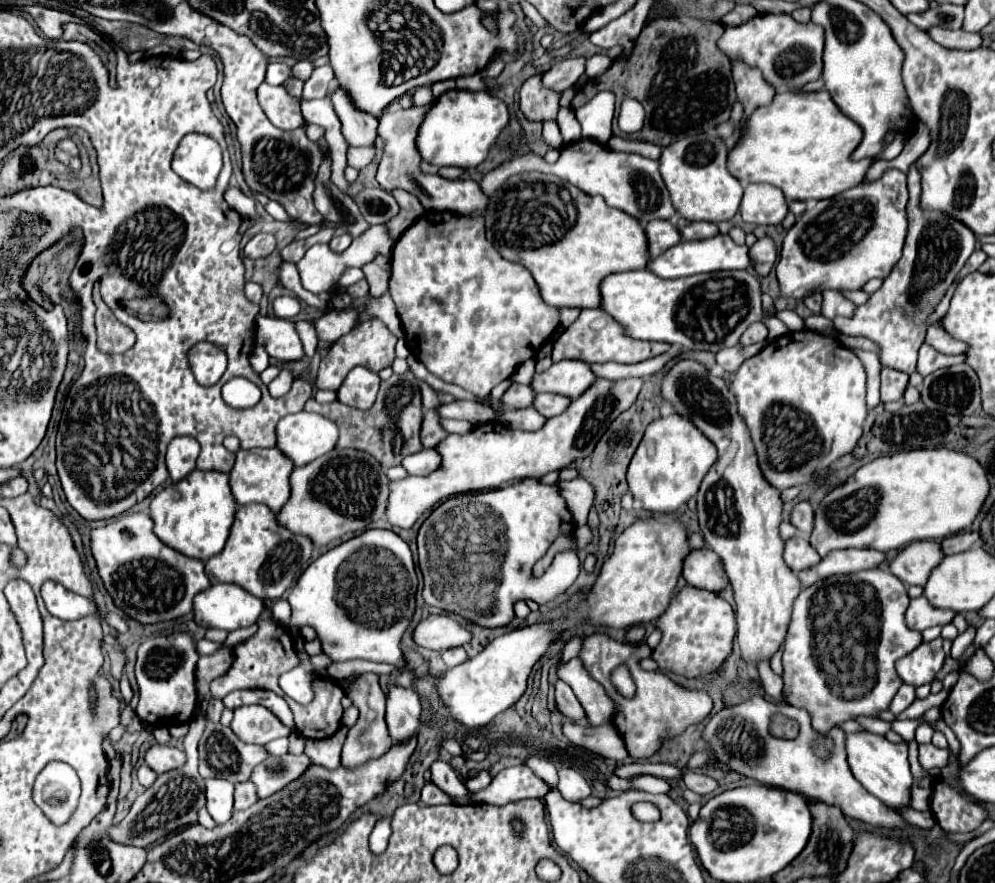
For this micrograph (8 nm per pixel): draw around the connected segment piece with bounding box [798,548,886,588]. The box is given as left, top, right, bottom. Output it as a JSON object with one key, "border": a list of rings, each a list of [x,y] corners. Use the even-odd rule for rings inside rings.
{"border":[[[846,548],[846,550],[834,550],[826,558],[822,558],[820,564],[802,570],[798,574],[802,586],[810,586],[822,578],[834,576],[834,574],[850,574],[860,570],[878,568],[886,560],[886,554],[874,548]]]}

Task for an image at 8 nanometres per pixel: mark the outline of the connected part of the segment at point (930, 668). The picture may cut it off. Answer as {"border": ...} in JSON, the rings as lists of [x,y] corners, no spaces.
{"border":[[[936,638],[932,642],[920,644],[912,654],[900,658],[896,662],[896,672],[904,684],[918,688],[934,680],[936,672],[942,668],[942,662],[944,662],[942,638]]]}

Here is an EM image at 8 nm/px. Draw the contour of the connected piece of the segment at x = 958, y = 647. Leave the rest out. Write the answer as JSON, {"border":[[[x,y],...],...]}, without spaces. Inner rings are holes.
{"border":[[[968,626],[968,628],[953,641],[950,651],[950,656],[953,659],[959,660],[967,647],[973,644],[976,630],[976,627]]]}

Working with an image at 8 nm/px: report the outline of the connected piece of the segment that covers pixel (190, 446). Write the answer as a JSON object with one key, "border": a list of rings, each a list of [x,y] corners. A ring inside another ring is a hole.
{"border":[[[178,436],[170,442],[168,454],[166,454],[166,466],[172,482],[180,482],[194,470],[198,454],[200,454],[200,446],[194,438]]]}

